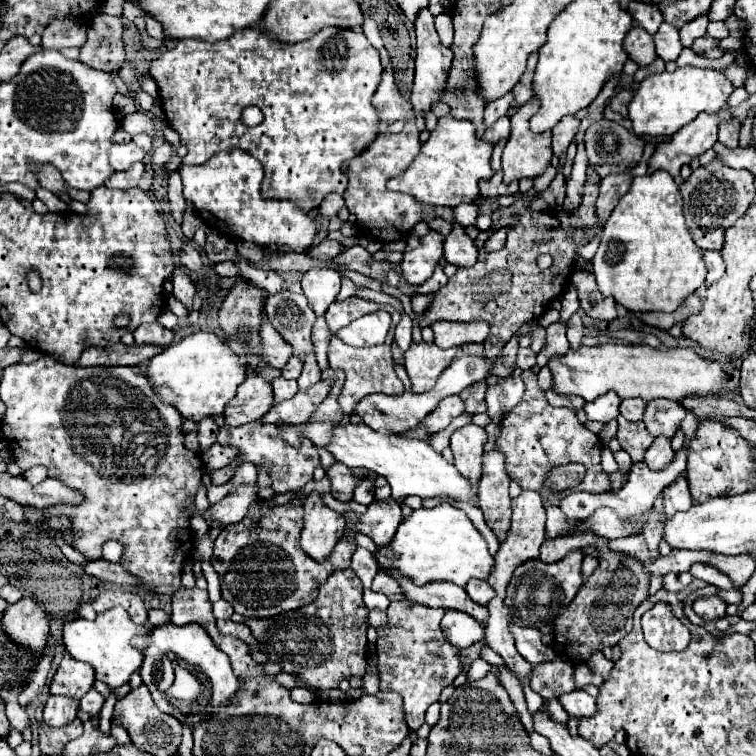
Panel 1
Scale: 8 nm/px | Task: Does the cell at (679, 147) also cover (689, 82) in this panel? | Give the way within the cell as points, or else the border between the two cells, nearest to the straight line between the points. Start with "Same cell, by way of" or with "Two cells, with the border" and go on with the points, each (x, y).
Two cells, with the border (670, 137), (676, 135), (677, 131), (680, 131), (691, 121), (694, 121), (701, 113), (716, 113), (718, 110), (727, 107)

